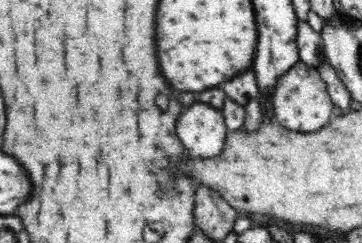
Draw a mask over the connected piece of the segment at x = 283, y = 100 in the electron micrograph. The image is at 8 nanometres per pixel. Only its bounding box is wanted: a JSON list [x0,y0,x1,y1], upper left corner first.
[271,60,334,132]

